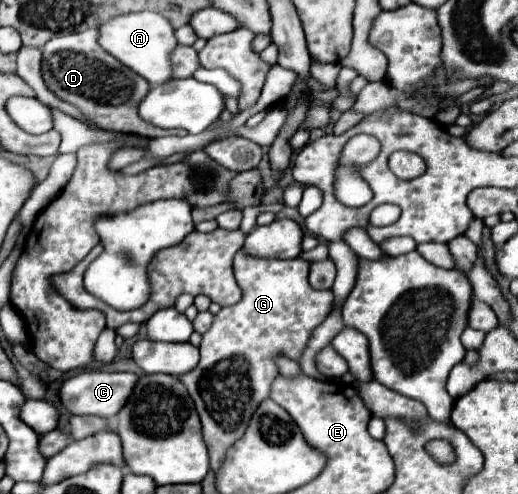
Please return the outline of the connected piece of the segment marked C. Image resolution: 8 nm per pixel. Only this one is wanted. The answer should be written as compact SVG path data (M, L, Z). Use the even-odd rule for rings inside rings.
M85 370L85 372L65 380L59 390L59 396L71 414L97 414L103 418L115 418L117 412L123 408L123 404L127 404L137 380L139 378L135 374Z

